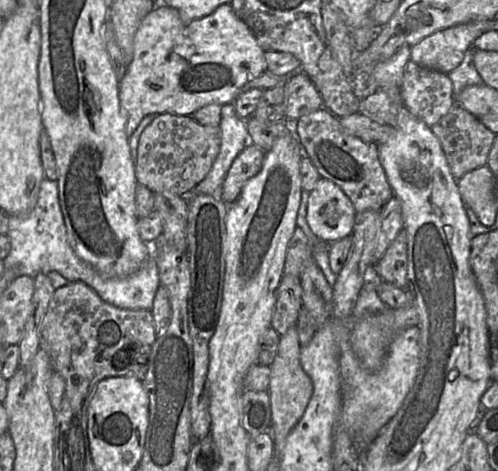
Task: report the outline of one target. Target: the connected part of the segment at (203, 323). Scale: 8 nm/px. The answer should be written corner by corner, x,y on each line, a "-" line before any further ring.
192,194
187,197
187,256
190,271
188,326
193,349
193,388
191,398
191,433
194,441
210,434
211,415
208,384
209,342
215,333
222,304
225,277
226,215
229,205
218,196

